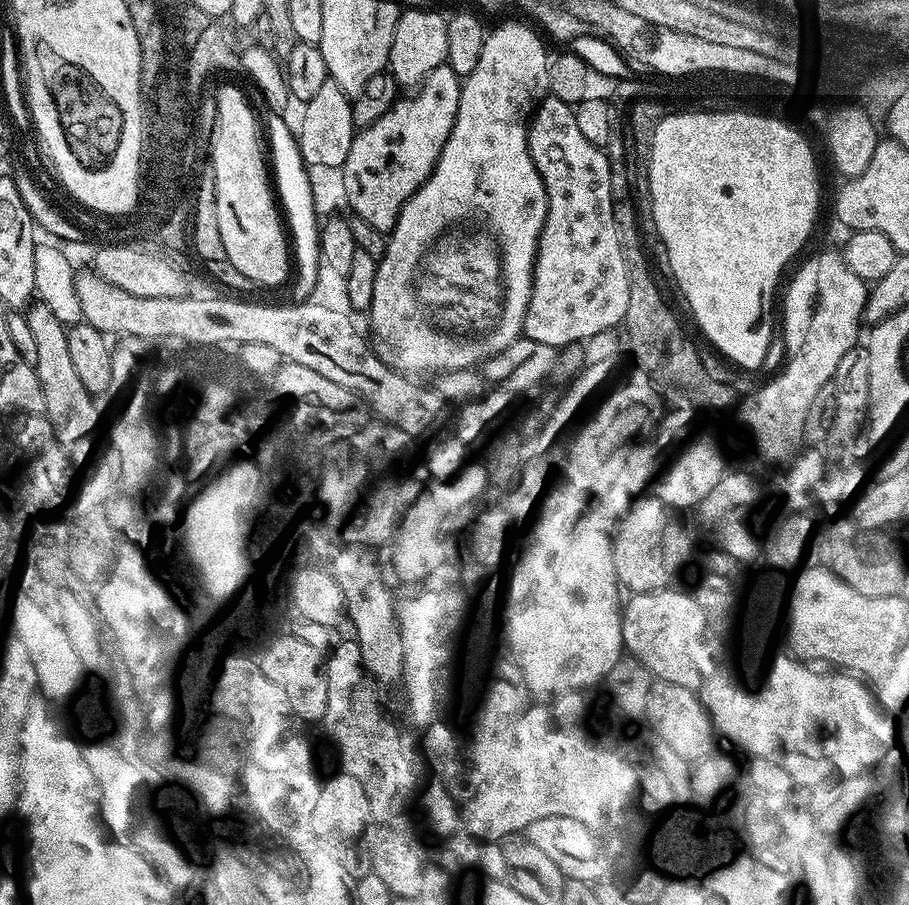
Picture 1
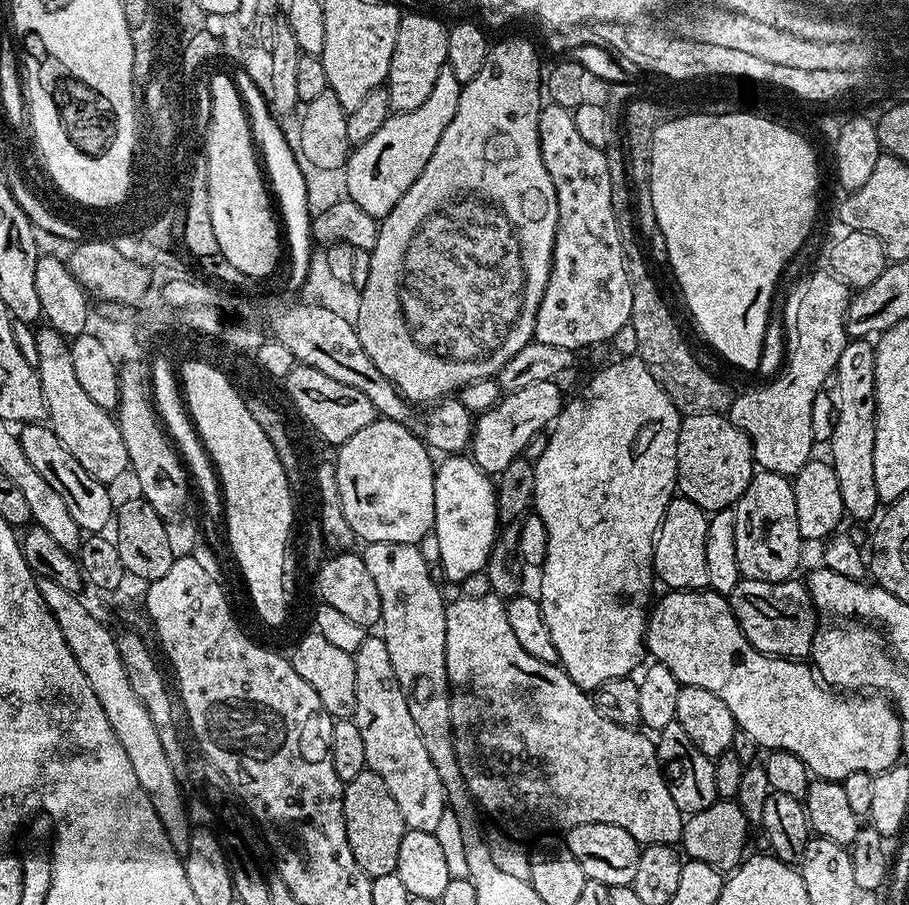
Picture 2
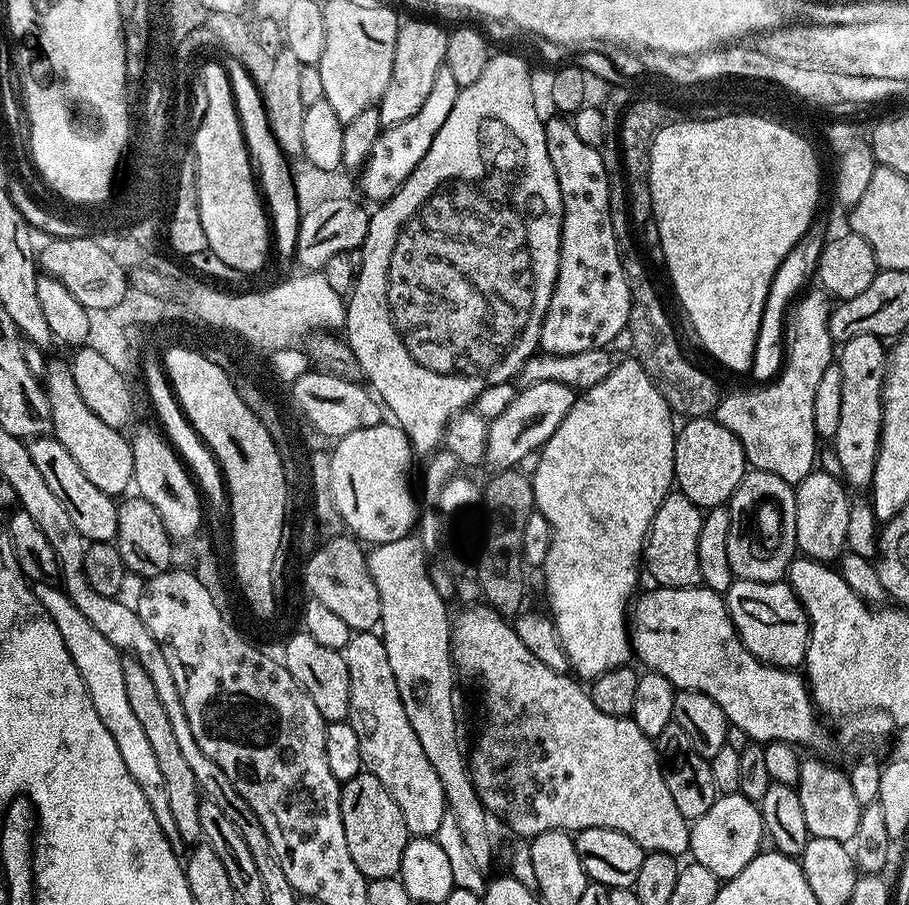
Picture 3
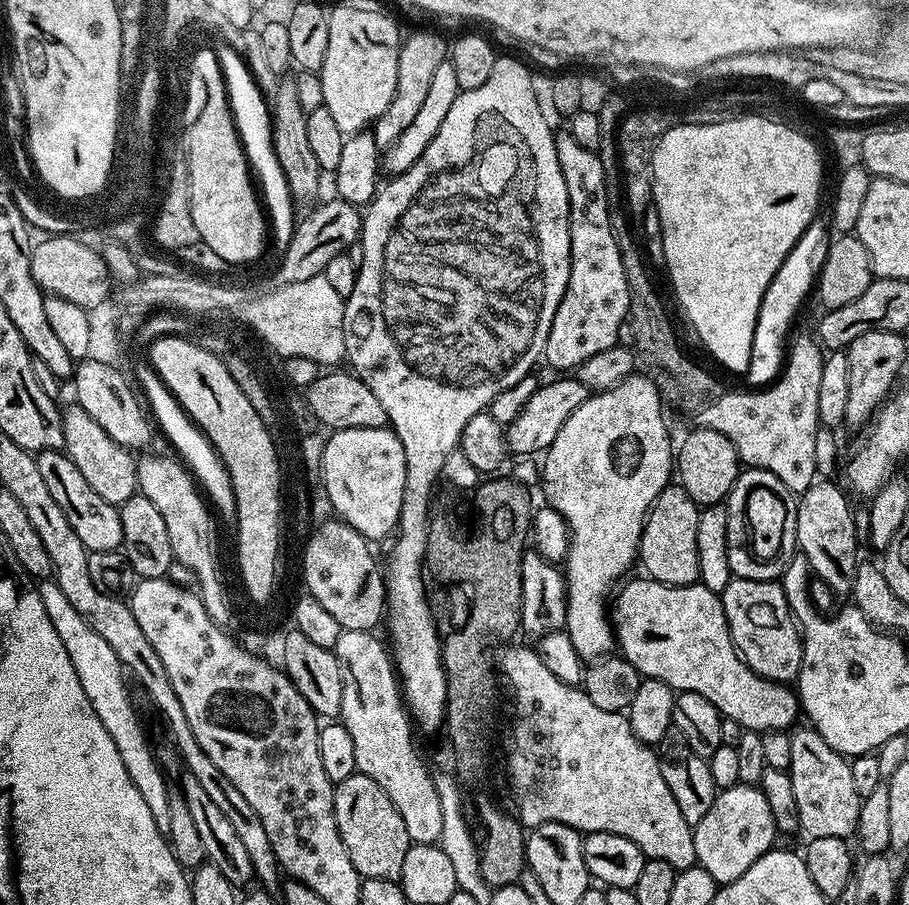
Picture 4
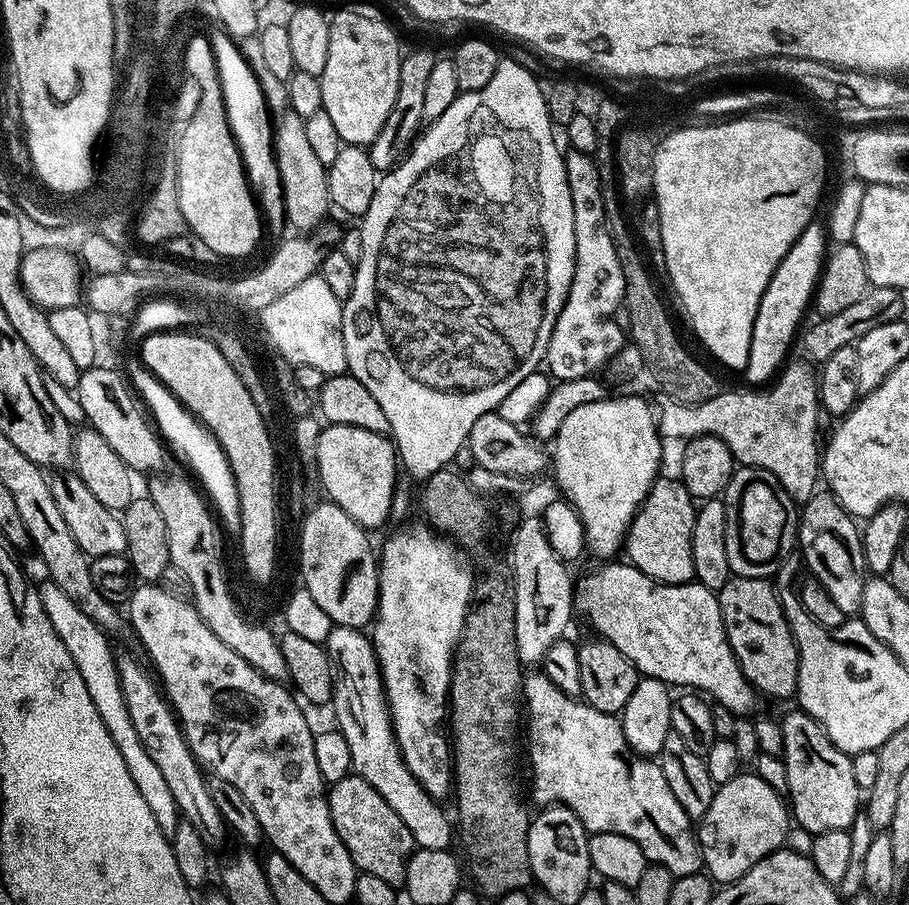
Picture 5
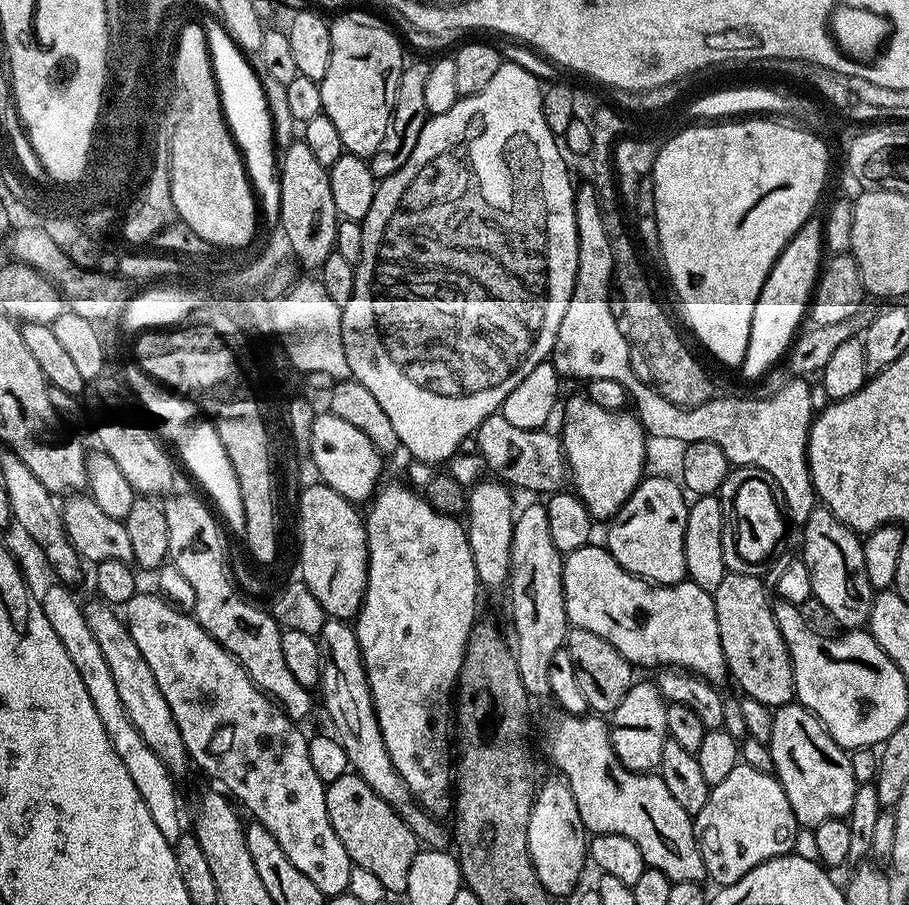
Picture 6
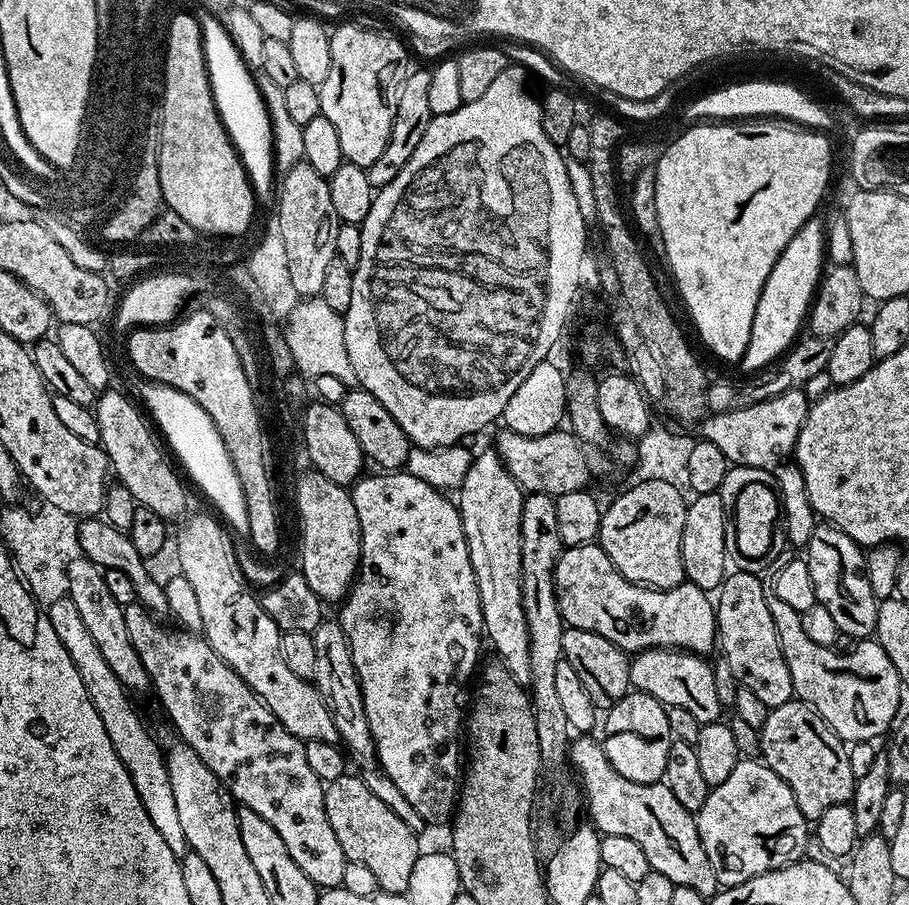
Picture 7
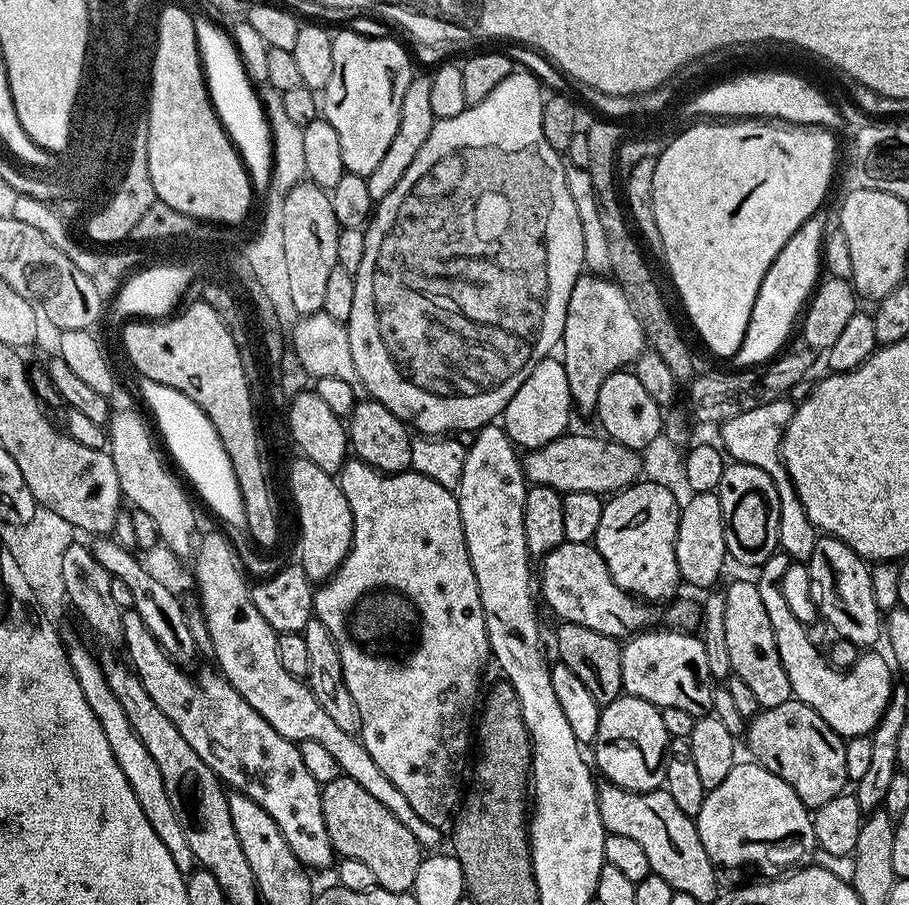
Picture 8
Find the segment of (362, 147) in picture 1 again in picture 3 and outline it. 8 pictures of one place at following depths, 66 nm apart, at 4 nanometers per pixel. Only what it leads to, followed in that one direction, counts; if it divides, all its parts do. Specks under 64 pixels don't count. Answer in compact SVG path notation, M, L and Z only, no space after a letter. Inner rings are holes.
M446 66L440 68L438 78L434 78L434 86L430 89L430 95L426 98L422 110L418 110L418 114L414 114L414 118L406 118L406 122L398 122L394 127L381 131L380 137L374 142L374 150L370 150L363 168L358 173L360 188L370 199L376 200L375 202L389 200L400 189L402 182L406 182L406 178L410 178L414 166L418 166L418 162L422 162L422 158L426 158L426 150L430 150L430 142L434 142L434 134L438 134L438 130L442 130L442 122L446 122L450 110L454 110L454 102L459 93L460 87L458 82L454 82L450 70Z

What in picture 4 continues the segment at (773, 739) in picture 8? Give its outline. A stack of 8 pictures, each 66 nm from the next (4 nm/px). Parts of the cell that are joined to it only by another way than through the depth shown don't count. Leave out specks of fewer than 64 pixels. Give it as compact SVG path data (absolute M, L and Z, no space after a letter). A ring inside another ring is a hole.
M797 727L791 733L792 766L790 769L792 784L798 790L803 790L802 794L796 797L801 829L805 833L808 831L807 835L811 838L851 837L857 831L862 799L858 790L854 790L854 778L850 775L851 763L834 751L817 734L815 728L803 727Z

